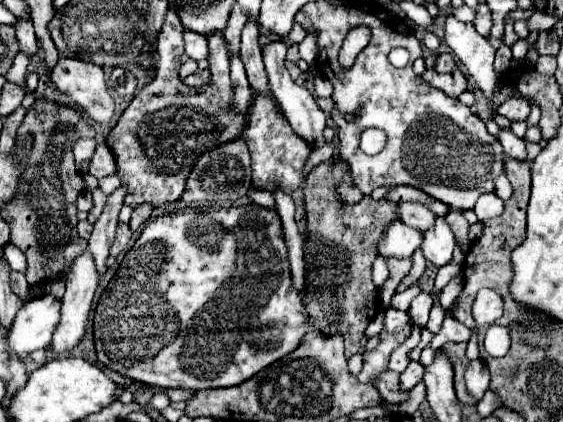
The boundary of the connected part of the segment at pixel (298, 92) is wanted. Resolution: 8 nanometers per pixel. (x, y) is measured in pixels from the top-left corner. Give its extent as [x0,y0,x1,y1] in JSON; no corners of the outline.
[262,41,328,149]

